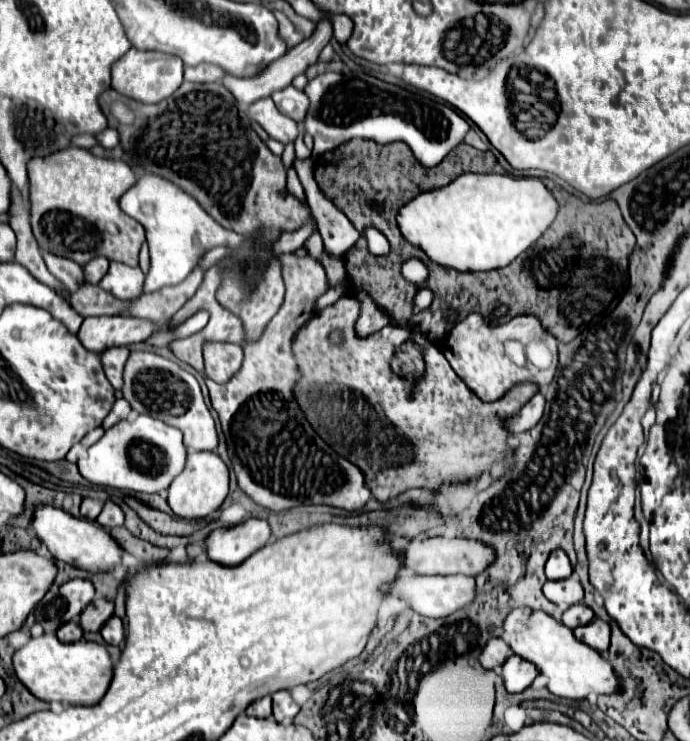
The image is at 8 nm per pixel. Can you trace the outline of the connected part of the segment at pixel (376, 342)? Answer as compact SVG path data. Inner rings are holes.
M340 298L336 304L324 308L324 310L318 312L314 318L310 318L308 324L302 326L302 328L296 332L296 338L292 340L292 352L294 352L294 358L296 358L296 364L298 364L298 370L300 370L302 376L300 376L300 382L296 382L296 386L294 386L294 400L296 400L296 404L300 406L300 410L304 412L306 420L310 422L310 426L316 430L316 434L320 434L320 438L322 438L334 452L338 452L342 458L350 460L352 464L356 464L356 466L362 470L364 480L366 480L366 486L368 486L368 490L372 492L372 496L378 498L380 502L386 502L386 500L398 496L400 492L404 492L404 490L408 490L408 488L416 488L416 486L424 486L424 488L436 490L436 488L440 488L440 486L444 486L444 484L450 484L450 482L476 480L476 478L480 478L484 472L490 472L490 468L492 468L494 462L508 460L510 454L504 456L504 452L506 452L506 450L512 452L512 448L508 448L508 442L506 442L506 440L508 440L508 432L506 432L504 426L502 426L502 418L512 416L512 412L516 412L520 406L524 406L524 402L526 402L532 394L536 394L538 388L532 386L532 382L530 382L530 384L526 382L526 384L514 386L514 388L512 388L504 398L500 398L498 402L482 404L482 402L476 398L476 394L472 394L472 392L466 388L466 384L460 382L460 378L456 378L456 374L454 374L454 370L450 368L450 364L448 364L448 360L444 358L444 354L442 354L434 344L430 344L428 340L424 340L424 336L420 336L420 334L410 334L406 328L388 324L384 330L380 330L380 332L376 332L376 334L372 334L372 336L368 336L368 338L358 338L356 332L354 332L354 324L356 324L356 318L358 318L358 308L360 308L360 306L356 306L356 300L354 300L354 298ZM334 330L340 330L340 332L342 332L342 342L340 342L340 344L332 344L330 338L328 338ZM408 338L414 338L420 346L424 346L424 360L426 360L426 372L424 372L424 376L422 376L414 386L410 386L410 388L408 388L408 382L406 382L404 378L398 378L398 374L394 374L392 368L390 368L390 360L392 360L396 346L402 344L402 342L406 342Z

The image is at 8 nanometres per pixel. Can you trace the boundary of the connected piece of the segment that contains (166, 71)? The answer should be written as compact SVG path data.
M130 48L122 58L118 58L118 62L112 64L112 88L116 88L116 92L136 102L156 104L172 96L182 86L184 82L182 72L184 72L184 62L178 56Z

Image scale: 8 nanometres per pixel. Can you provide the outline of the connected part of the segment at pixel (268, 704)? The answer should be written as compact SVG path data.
M264 696L256 702L252 702L246 710L248 716L254 716L254 718L268 718L272 714L272 698L270 696Z

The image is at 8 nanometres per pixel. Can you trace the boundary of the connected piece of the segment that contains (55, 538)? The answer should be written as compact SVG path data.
M38 506L34 518L32 518L32 526L36 536L46 542L50 554L56 560L68 562L76 568L82 568L86 572L112 572L114 566L118 566L122 562L122 546L110 536L108 530L104 530L102 526L98 526L96 522L84 520L84 518L76 518L68 512L62 512L54 506Z

